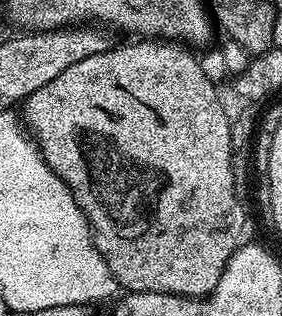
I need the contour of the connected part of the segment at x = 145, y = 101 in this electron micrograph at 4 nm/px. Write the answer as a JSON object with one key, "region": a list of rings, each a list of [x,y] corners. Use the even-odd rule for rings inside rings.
{"region":[[[137,38],[131,43],[112,46],[101,54],[89,54],[81,62],[69,66],[53,82],[41,86],[29,94],[21,105],[21,120],[36,148],[43,155],[43,161],[65,182],[73,194],[79,209],[85,214],[87,225],[91,228],[91,237],[95,249],[105,258],[113,274],[116,285],[127,292],[164,292],[184,298],[202,298],[210,294],[217,286],[217,278],[225,270],[229,258],[241,243],[239,235],[243,232],[243,208],[239,205],[240,193],[235,190],[233,166],[231,165],[231,126],[232,117],[227,117],[223,104],[219,101],[219,92],[213,81],[207,77],[205,69],[199,65],[194,51],[188,50],[182,43],[162,38]]]}

